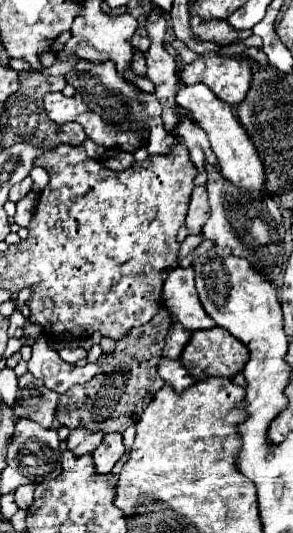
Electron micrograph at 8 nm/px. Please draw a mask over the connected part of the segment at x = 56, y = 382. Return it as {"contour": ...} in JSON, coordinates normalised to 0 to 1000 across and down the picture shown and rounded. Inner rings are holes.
{"contour":[[[92,600],[78,623],[85,623],[85,634],[113,634],[113,638],[119,638],[113,668],[106,668],[106,675],[99,675],[99,698],[106,698],[119,709],[147,713],[154,724],[160,724],[167,732],[195,735],[195,739],[229,735],[229,732],[235,732],[242,724],[256,724],[256,720],[290,720],[290,717],[304,717],[304,713],[331,702],[345,679],[365,672],[365,664],[345,664],[345,672],[338,672],[331,679],[270,690],[270,687],[249,687],[249,683],[215,679],[215,675],[201,672],[201,664],[167,653],[160,634],[154,634],[140,612],[106,608],[106,604]]]}

